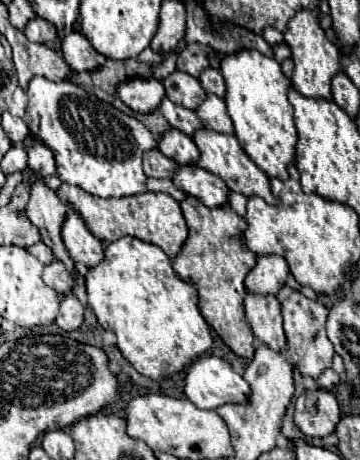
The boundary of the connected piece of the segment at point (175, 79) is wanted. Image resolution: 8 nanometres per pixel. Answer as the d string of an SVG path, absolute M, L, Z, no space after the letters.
M175 71L171 73L167 79L163 79L163 85L167 89L167 99L171 99L173 103L187 107L187 109L197 109L201 105L201 99L205 99L205 91L199 83L199 79L183 73L183 71Z

